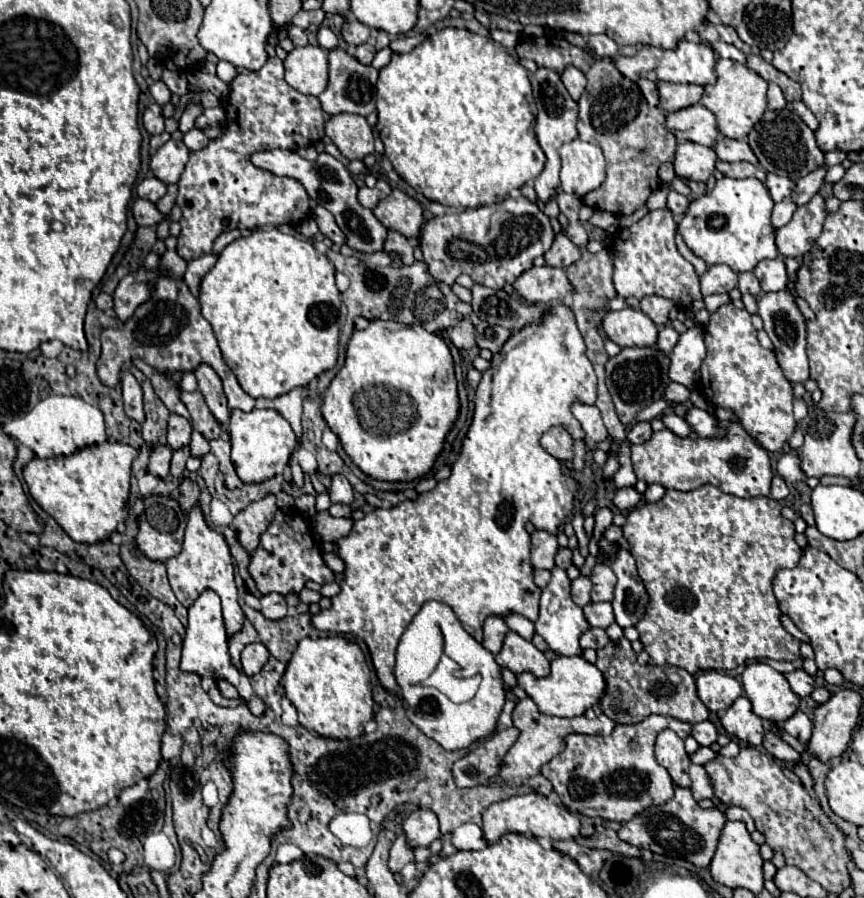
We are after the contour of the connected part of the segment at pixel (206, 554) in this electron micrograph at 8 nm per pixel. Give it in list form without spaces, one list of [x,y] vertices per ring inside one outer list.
[[[199,504],[193,506],[193,510],[189,512],[183,550],[177,556],[169,558],[165,562],[165,566],[167,566],[171,588],[175,590],[175,596],[183,606],[191,606],[205,588],[211,588],[219,594],[219,598],[223,602],[223,618],[225,618],[225,628],[227,628],[229,636],[233,636],[235,632],[241,630],[243,610],[237,602],[237,586],[235,586],[235,576],[233,576],[235,574],[233,556],[231,556],[231,550],[229,550],[225,536],[207,524]]]

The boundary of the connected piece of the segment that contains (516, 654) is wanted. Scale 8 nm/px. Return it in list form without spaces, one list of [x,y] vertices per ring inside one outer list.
[[[509,632],[501,652],[495,656],[501,668],[509,668],[515,674],[531,672],[535,676],[549,676],[549,660],[531,642],[521,638],[517,632]]]

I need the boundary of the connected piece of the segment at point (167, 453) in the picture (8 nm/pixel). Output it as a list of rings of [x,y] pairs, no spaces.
[[[163,444],[153,446],[151,460],[149,460],[149,472],[157,478],[167,478],[169,466],[171,466],[171,456],[173,456],[173,450],[169,446],[163,446]]]

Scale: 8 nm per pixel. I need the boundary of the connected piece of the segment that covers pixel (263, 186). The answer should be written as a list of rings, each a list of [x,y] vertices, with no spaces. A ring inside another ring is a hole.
[[[275,56],[259,72],[237,74],[231,80],[231,90],[225,100],[227,124],[221,136],[197,152],[191,152],[189,162],[179,180],[177,204],[183,210],[177,254],[191,262],[213,250],[219,234],[235,228],[261,226],[299,226],[309,216],[309,196],[293,178],[281,178],[261,170],[249,162],[261,150],[299,150],[313,146],[325,136],[325,122],[331,118],[321,110],[317,96],[307,96],[291,88],[283,78],[283,62]]]

